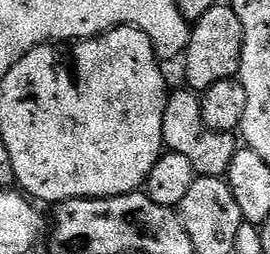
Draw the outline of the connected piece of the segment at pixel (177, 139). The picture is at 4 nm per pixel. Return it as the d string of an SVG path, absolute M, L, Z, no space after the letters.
M181 86L178 92L170 91L163 110L163 145L168 151L183 154L195 166L198 176L224 177L239 147L239 140L234 133L211 130L203 122L201 98L188 87Z

